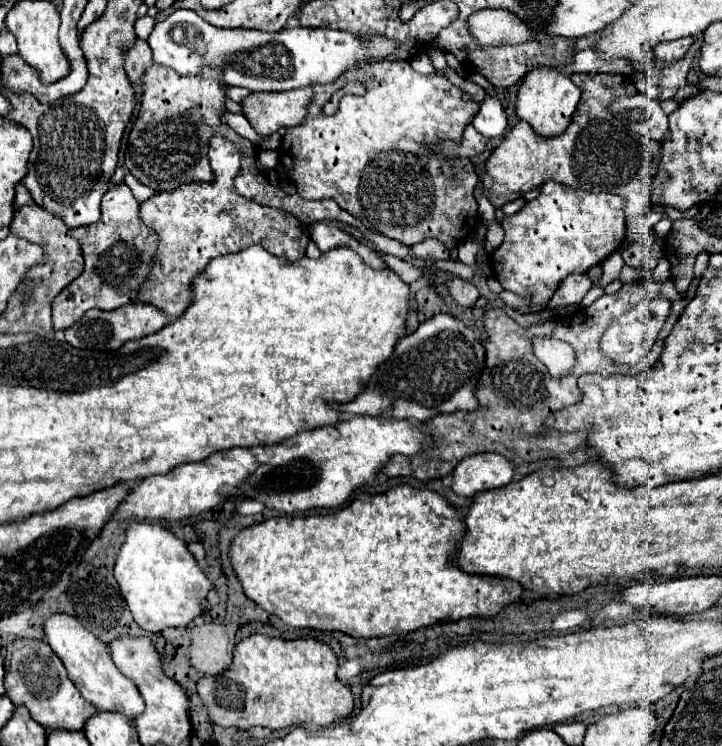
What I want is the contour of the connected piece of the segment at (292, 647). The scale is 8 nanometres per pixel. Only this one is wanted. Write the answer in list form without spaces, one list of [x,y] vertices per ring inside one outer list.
[[[255,634],[255,636],[249,636],[249,638],[243,638],[237,646],[235,646],[235,652],[233,652],[233,664],[217,674],[217,676],[203,676],[199,682],[197,682],[197,692],[201,696],[201,700],[205,702],[205,706],[209,708],[209,718],[213,724],[217,726],[223,726],[223,728],[229,728],[229,726],[235,726],[235,728],[241,728],[241,730],[247,730],[251,726],[265,726],[265,728],[271,728],[271,730],[281,730],[281,728],[289,728],[293,724],[301,724],[301,722],[309,722],[309,724],[317,724],[317,726],[329,726],[333,724],[337,718],[347,718],[353,708],[355,708],[355,698],[353,698],[353,692],[347,684],[341,684],[339,678],[337,678],[337,668],[339,668],[339,662],[337,662],[337,654],[323,642],[319,640],[313,640],[313,638],[299,638],[299,640],[279,640],[279,638],[269,638],[269,636],[263,636],[263,634]]]

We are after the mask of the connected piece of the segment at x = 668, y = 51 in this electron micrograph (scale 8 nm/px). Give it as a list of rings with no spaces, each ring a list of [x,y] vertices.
[[[679,38],[679,40],[673,40],[673,42],[659,44],[655,58],[661,60],[661,62],[675,62],[675,60],[679,60],[687,54],[691,44],[693,44],[693,38]]]

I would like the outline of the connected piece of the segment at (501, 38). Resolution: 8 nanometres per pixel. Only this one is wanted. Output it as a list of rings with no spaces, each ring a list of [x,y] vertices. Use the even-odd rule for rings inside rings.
[[[479,10],[469,18],[469,30],[481,46],[519,44],[531,38],[529,26],[507,10]]]

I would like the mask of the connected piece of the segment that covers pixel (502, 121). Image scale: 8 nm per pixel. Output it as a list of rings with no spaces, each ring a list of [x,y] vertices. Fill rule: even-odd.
[[[487,96],[481,102],[481,108],[473,120],[473,126],[477,132],[481,132],[489,140],[503,136],[505,126],[507,126],[507,118],[501,108],[501,102],[495,96]]]

